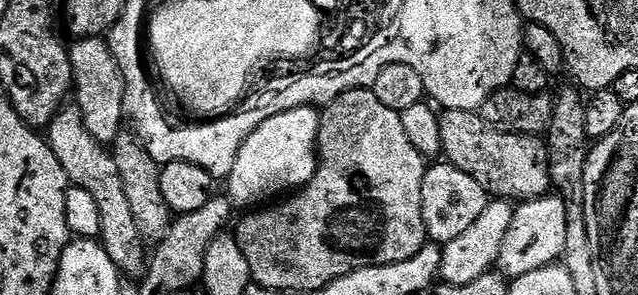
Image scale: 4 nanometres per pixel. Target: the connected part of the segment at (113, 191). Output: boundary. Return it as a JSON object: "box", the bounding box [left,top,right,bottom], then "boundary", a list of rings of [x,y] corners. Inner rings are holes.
{"box":[45,104,149,275],"boundary":[[[67,104],[60,109],[45,137],[57,160],[65,168],[68,183],[85,188],[85,192],[90,192],[93,200],[97,200],[101,215],[98,241],[103,243],[105,252],[109,252],[109,260],[113,260],[115,267],[124,275],[142,275],[149,258],[149,250],[141,232],[137,232],[137,220],[131,211],[129,199],[125,197],[125,187],[114,153],[104,143],[98,142],[89,132],[89,128],[85,128],[85,120],[75,104]]]}

